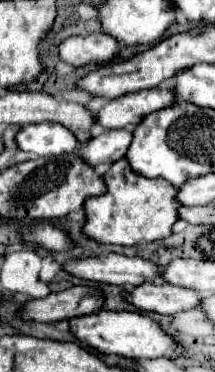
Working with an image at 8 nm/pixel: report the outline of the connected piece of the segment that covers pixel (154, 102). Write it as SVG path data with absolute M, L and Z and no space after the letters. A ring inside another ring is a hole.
M156 87L146 91L136 91L112 99L106 107L98 111L98 125L106 129L128 129L134 131L138 121L146 115L170 107L174 103L174 89L172 87Z

